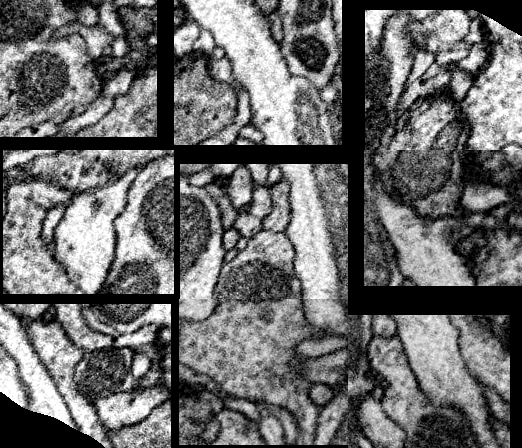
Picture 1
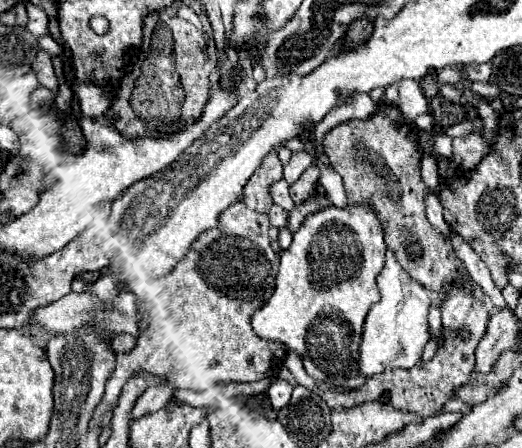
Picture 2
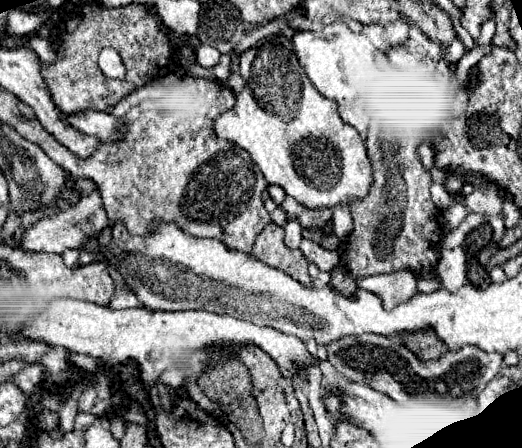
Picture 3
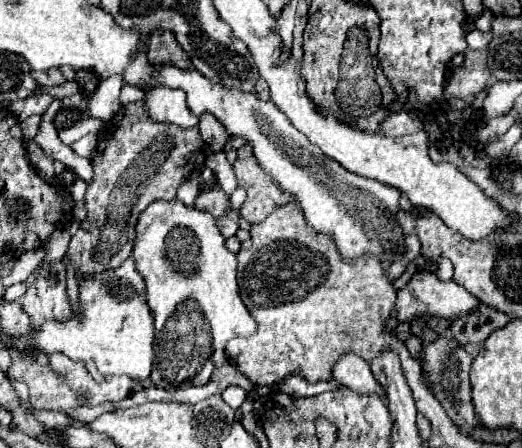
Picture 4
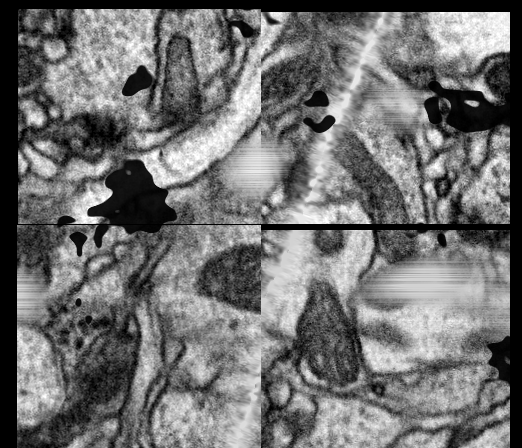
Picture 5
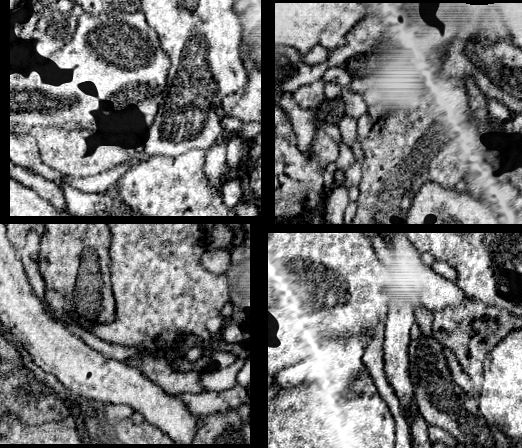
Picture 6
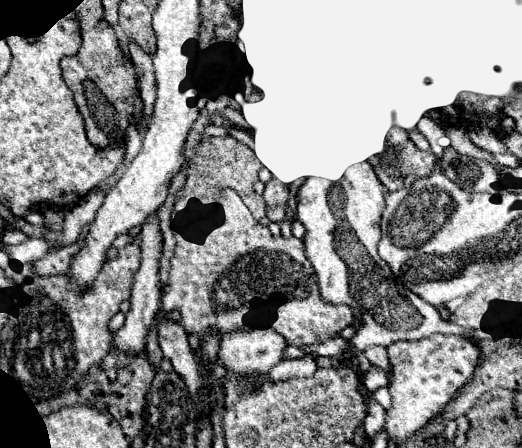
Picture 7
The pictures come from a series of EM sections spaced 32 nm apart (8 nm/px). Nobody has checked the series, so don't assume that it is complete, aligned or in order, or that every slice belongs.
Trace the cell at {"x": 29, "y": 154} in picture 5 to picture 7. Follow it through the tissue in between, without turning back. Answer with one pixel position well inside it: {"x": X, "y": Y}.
{"x": 25, "y": 253}

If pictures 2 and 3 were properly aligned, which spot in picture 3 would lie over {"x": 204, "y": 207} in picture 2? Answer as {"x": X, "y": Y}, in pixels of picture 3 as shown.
{"x": 218, "y": 256}

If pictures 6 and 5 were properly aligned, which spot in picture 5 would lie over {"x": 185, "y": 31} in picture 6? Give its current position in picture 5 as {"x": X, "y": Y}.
{"x": 331, "y": 270}

